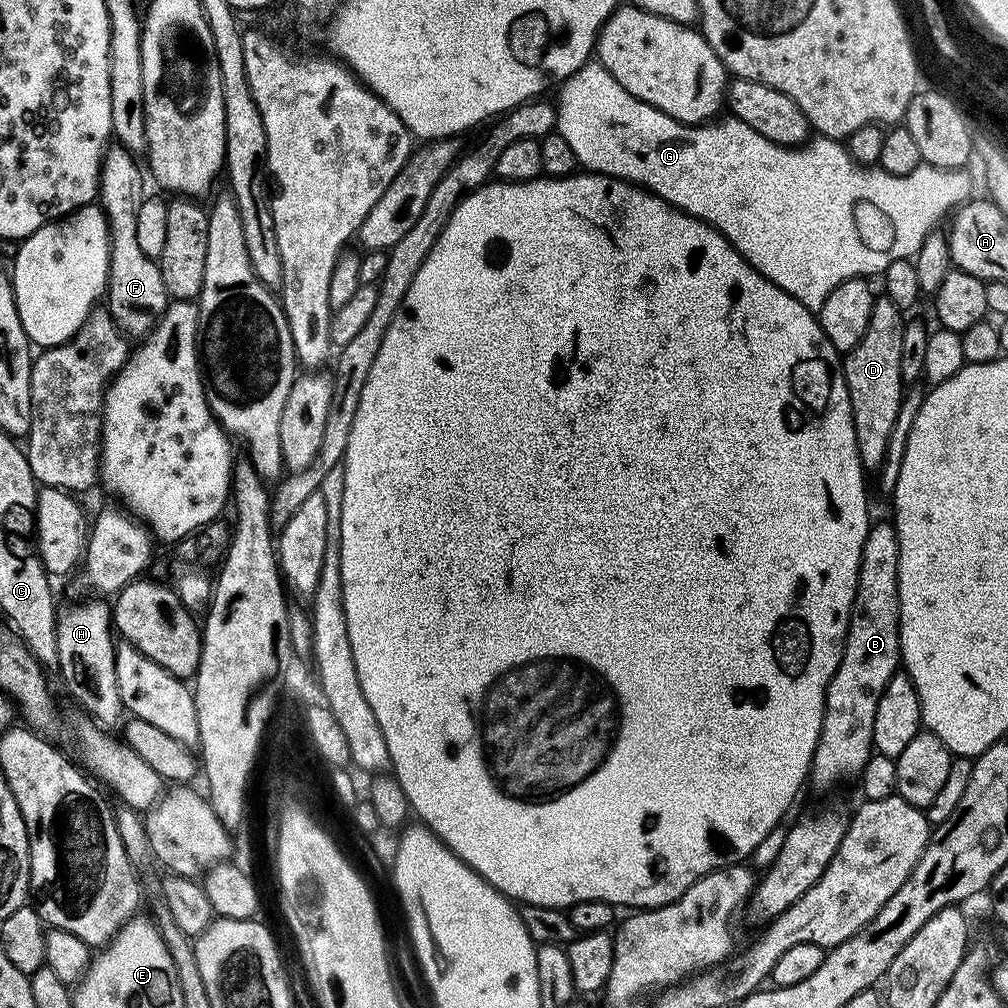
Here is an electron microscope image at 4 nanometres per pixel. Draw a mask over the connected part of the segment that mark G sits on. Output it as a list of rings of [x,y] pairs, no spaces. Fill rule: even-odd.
[[[599,62],[584,64],[573,76],[569,76],[567,80],[563,81],[559,88],[560,100],[558,99],[555,131],[560,132],[565,146],[576,155],[581,169],[589,172],[601,172],[604,176],[613,176],[619,180],[627,180],[629,184],[638,184],[641,188],[653,192],[654,195],[661,196],[675,208],[681,208],[686,214],[711,224],[734,245],[742,254],[742,258],[746,258],[746,262],[750,262],[750,266],[754,266],[754,270],[758,270],[767,280],[774,282],[774,286],[786,290],[786,294],[798,298],[798,302],[802,302],[802,306],[806,306],[815,313],[819,313],[822,302],[826,302],[826,298],[830,298],[830,290],[834,290],[834,286],[855,276],[872,278],[875,272],[876,275],[884,273],[890,266],[890,262],[915,257],[922,242],[928,237],[928,233],[939,225],[936,223],[944,215],[945,219],[953,209],[965,203],[973,195],[972,180],[967,176],[967,171],[963,167],[939,168],[921,162],[917,168],[910,170],[910,174],[899,176],[883,172],[878,166],[865,167],[865,165],[859,164],[857,160],[850,158],[847,147],[841,141],[832,140],[829,136],[817,135],[795,148],[787,148],[781,144],[770,142],[770,138],[762,138],[762,134],[758,134],[758,130],[750,130],[750,126],[746,126],[746,122],[735,118],[727,118],[728,120],[720,118],[706,124],[683,124],[670,118],[670,114],[662,114],[662,110],[634,98],[634,94],[630,94],[630,90],[626,90],[626,86],[622,86],[622,82],[618,82],[618,78],[614,78],[614,74],[610,74],[610,70],[606,70],[604,65]]]

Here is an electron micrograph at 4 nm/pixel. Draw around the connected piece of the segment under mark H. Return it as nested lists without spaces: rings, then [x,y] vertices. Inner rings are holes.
[[[103,599],[88,600],[85,604],[72,604],[56,618],[58,642],[58,675],[64,679],[68,692],[89,712],[91,719],[105,729],[119,725],[125,719],[126,709],[122,694],[118,694],[116,673],[116,646],[112,610]]]

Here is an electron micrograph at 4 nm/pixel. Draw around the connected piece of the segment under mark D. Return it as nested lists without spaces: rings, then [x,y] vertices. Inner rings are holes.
[[[887,294],[877,295],[862,342],[842,356],[854,414],[858,454],[868,474],[875,473],[884,464],[886,448],[890,446],[890,433],[894,430],[894,422],[898,422],[898,410],[904,401],[906,385],[902,378],[902,330],[905,323],[906,316],[902,309]]]

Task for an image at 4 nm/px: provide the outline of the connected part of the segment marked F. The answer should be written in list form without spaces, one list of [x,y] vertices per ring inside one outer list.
[[[119,146],[109,147],[108,151],[104,154],[104,164],[100,167],[100,190],[98,193],[98,203],[101,208],[103,208],[104,213],[108,215],[108,232],[112,235],[112,249],[110,250],[110,270],[108,271],[108,287],[106,289],[106,311],[108,311],[112,316],[112,321],[120,327],[121,332],[124,333],[125,337],[133,338],[132,336],[137,336],[136,338],[143,338],[148,335],[149,332],[155,328],[156,324],[159,322],[160,317],[164,315],[165,310],[168,308],[170,303],[170,297],[168,291],[166,290],[166,282],[162,282],[162,274],[160,273],[160,266],[157,261],[146,258],[146,254],[142,254],[142,250],[138,246],[138,206],[142,206],[142,202],[146,199],[146,192],[144,192],[144,176],[145,173],[142,171],[140,173],[140,168],[136,165],[137,157],[131,152],[127,152],[124,148]]]

